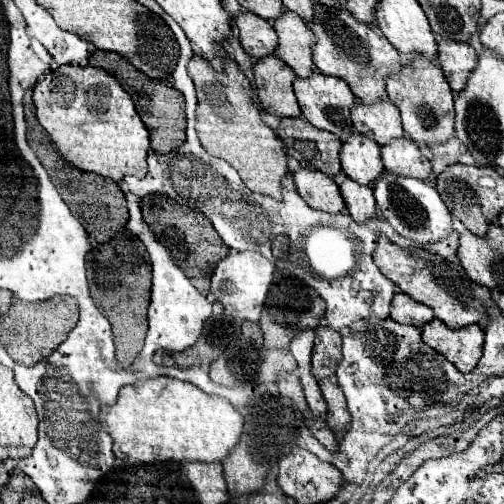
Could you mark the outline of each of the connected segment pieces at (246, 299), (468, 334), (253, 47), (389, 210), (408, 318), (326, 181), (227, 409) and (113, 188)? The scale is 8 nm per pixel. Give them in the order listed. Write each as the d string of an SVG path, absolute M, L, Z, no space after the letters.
M230 249L230 253L218 263L218 267L212 275L212 295L216 297L216 301L220 301L224 305L226 313L232 315L234 319L258 321L260 311L264 307L266 293L268 293L270 283L274 279L274 271L276 271L276 265L270 263L260 253Z
M434 317L422 327L422 341L452 361L458 371L470 373L482 357L484 331L476 323L450 329L444 321Z
M246 11L246 13L234 17L234 25L238 27L240 43L250 57L262 59L262 57L274 53L274 49L278 45L278 37L276 37L274 29L270 27L270 23L266 23L258 15L252 15L250 11Z
M382 171L382 177L374 183L374 197L376 205L380 207L382 215L388 223L404 237L412 239L414 243L430 243L440 241L452 231L452 215L444 201L440 199L438 191L416 177L402 177L390 171Z
M396 293L394 295L392 307L390 307L390 315L392 315L392 319L396 323L414 325L414 327L422 327L426 321L430 321L430 317L434 317L430 307L414 301L406 293Z
M308 167L292 173L292 177L296 183L296 191L310 207L328 213L340 213L344 209L344 199L332 177L326 177L322 171L314 171Z
M162 375L156 379L142 379L134 385L122 387L118 401L100 409L100 423L114 441L114 455L118 459L122 455L128 465L142 465L160 461L222 461L228 451L238 443L244 419L230 405L230 401L216 395L208 395L192 383Z
M28 89L24 93L24 113L26 113L26 125L28 125L28 145L38 155L40 163L48 171L52 183L56 185L58 193L62 195L62 199L66 201L70 211L78 217L78 221L84 225L84 229L88 231L88 235L94 241L98 241L98 243L110 241L114 237L114 233L120 231L128 221L126 199L124 199L124 193L120 191L118 183L110 181L110 179L104 179L104 177L100 177L96 173L80 171L80 169L72 167L66 159L60 157L60 151L52 143L50 135L44 131L44 127L40 127L40 123L36 119L36 107L32 103L32 89Z

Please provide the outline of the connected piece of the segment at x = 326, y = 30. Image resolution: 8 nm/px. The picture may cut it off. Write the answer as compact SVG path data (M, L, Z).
M316 3L314 17L308 27L316 39L312 45L312 57L320 73L344 79L352 93L364 103L386 99L384 77L390 71L398 71L402 55L390 45L390 41L386 41L386 37L382 37L382 31L376 25L356 21L346 9L330 9Z

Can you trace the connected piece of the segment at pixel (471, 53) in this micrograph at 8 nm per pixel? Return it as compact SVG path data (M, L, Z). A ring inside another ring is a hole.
M452 39L438 41L438 55L436 55L450 87L458 93L466 83L470 71L476 67L476 51L472 45Z

